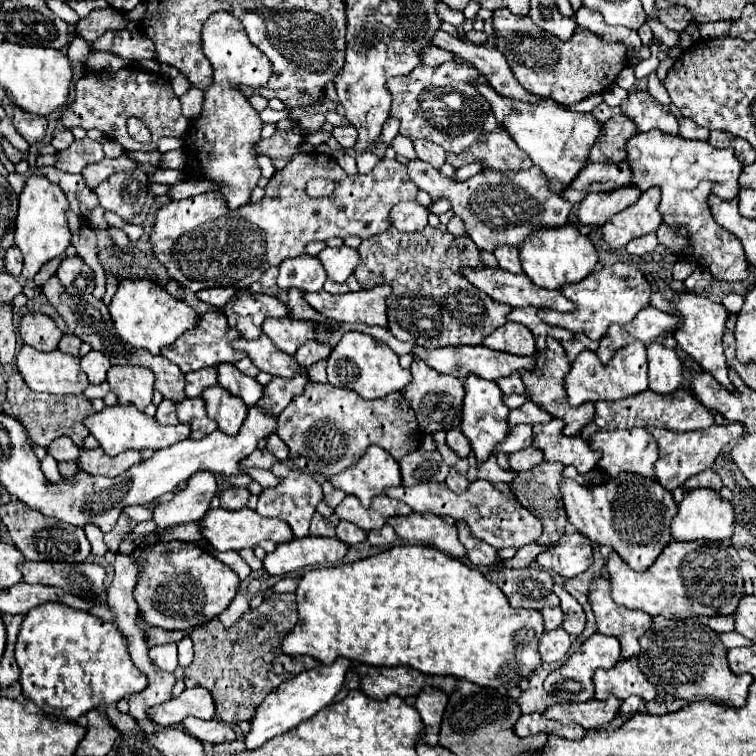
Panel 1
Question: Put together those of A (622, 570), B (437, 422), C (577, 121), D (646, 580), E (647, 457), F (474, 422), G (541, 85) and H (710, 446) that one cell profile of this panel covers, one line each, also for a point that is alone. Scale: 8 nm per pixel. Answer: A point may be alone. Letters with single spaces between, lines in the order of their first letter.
A D
B
C
E
F
G
H

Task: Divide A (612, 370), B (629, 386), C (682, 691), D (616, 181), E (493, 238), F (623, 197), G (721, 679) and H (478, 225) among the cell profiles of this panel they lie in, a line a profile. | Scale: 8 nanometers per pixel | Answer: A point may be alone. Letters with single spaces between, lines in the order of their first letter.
A B
C G
D
E H
F

